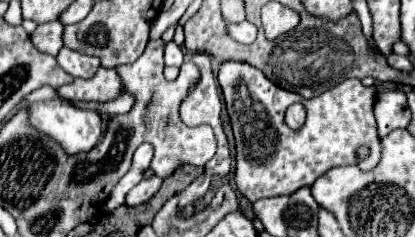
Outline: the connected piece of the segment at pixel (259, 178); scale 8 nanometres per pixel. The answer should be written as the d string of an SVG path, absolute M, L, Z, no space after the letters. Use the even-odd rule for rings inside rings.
M226 61L218 69L218 83L236 139L234 179L240 193L250 203L264 197L292 195L298 189L312 185L328 169L356 163L356 149L360 145L370 147L370 157L360 163L362 171L374 169L380 161L382 139L376 133L374 119L376 87L364 87L360 79L346 79L314 99L304 99L280 89L248 63ZM292 103L302 103L308 111L306 125L300 131L292 131L284 121L284 113Z

